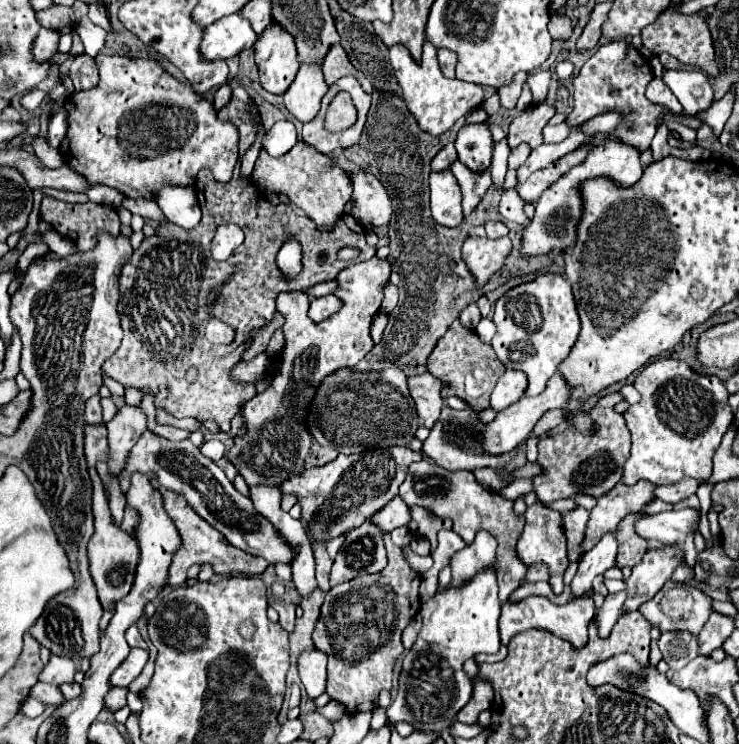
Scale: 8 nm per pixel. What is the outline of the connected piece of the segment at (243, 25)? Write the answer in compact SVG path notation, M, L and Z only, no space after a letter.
M233 13L215 21L207 27L201 49L205 49L205 59L229 59L245 49L251 49L257 41L249 19L241 13Z

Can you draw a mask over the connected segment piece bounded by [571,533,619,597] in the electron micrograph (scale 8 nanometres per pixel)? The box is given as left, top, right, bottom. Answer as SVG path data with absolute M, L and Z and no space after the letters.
M605 533L601 541L581 557L577 575L573 577L573 583L571 583L571 589L577 597L581 597L585 591L591 589L591 581L597 575L603 575L607 569L615 567L617 549L619 545L617 545L615 533Z

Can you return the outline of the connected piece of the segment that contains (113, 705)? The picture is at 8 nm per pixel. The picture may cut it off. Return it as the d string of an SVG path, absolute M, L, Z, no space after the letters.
M113 687L109 693L107 693L107 709L109 711L117 711L121 707L125 707L125 695L127 695L129 689L123 689L123 687Z

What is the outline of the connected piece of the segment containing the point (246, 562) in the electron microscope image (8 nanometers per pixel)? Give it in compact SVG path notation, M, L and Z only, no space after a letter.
M151 481L155 489L159 489L163 493L163 499L165 499L165 511L173 517L179 533L181 533L181 539L183 539L183 545L181 549L177 551L177 557L173 557L173 565L169 569L169 585L171 587L179 587L187 581L187 569L191 565L205 565L209 563L215 571L215 575L231 575L231 573L241 573L241 575L261 575L269 561L261 559L261 557L253 557L249 553L243 553L239 547L233 547L225 537L223 533L219 533L217 529L213 529L205 519L197 517L197 513L193 513L193 509L189 507L189 503L185 501L185 497L181 497L179 493L169 493L167 489L161 489L161 485L157 485L157 481Z

